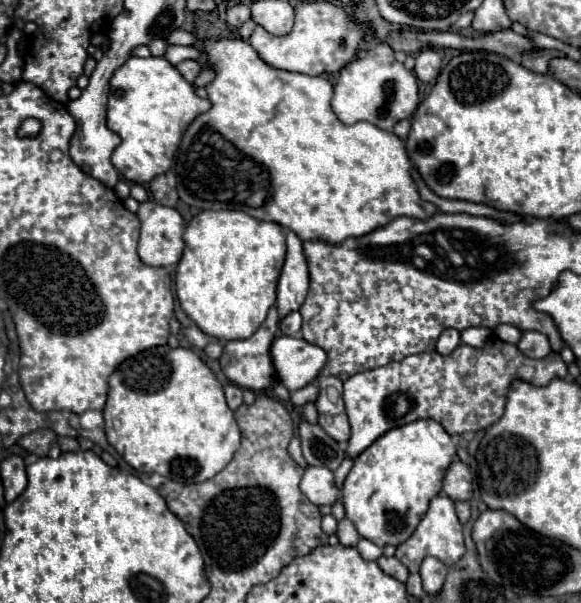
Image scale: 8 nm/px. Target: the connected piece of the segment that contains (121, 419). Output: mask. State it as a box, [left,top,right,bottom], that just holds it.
[103,347,241,483]

